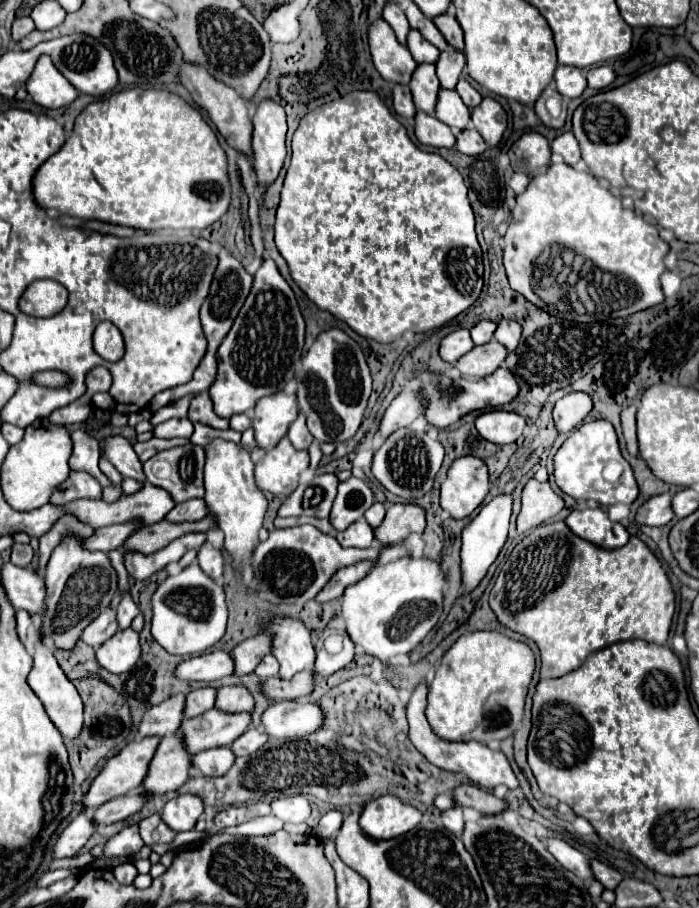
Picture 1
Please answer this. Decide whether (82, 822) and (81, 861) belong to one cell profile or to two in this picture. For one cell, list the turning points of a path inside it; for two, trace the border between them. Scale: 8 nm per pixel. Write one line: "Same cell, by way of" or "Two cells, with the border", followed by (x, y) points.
Two cells, with the border (55, 860), (69, 859), (78, 856), (78, 853), (82, 852)

